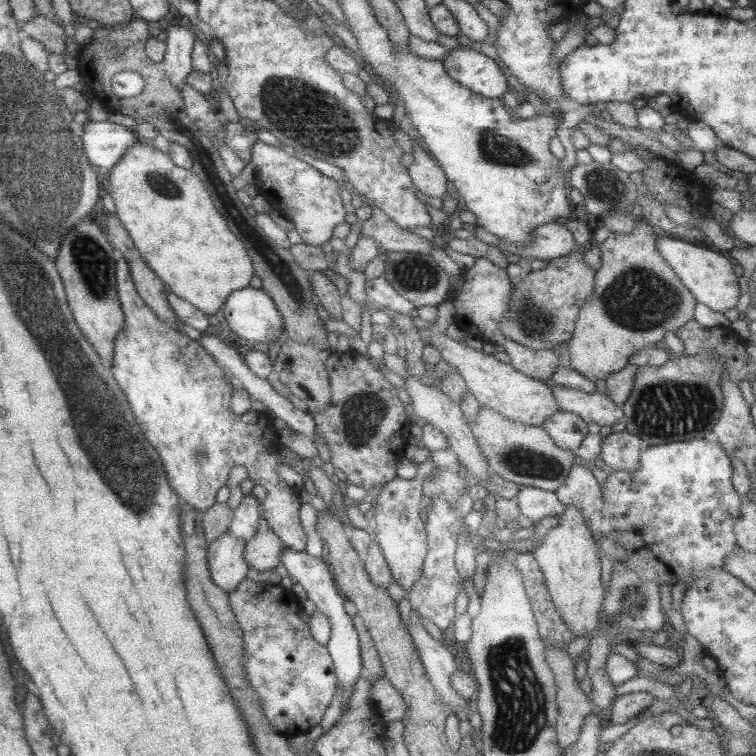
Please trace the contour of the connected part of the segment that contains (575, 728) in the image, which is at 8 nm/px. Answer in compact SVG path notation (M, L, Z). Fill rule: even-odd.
M545 648L546 661L555 677L558 717L555 730L558 745L566 750L579 736L584 718L589 716L594 704L580 688L574 677L574 659L565 649Z

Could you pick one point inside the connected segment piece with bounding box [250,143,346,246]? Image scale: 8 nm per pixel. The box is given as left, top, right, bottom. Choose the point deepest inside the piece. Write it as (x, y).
(309, 200)

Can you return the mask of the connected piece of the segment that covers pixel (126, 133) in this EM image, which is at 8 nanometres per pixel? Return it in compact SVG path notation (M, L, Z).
M88 120L78 134L89 164L101 173L109 171L123 151L139 139L132 129L108 121Z

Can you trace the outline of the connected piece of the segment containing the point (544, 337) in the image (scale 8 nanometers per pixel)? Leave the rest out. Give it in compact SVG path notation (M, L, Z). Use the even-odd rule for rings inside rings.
M573 249L565 256L549 259L544 268L530 271L520 278L511 292L499 333L503 337L532 350L548 350L571 339L581 305L594 288L594 270L583 261L583 250Z

